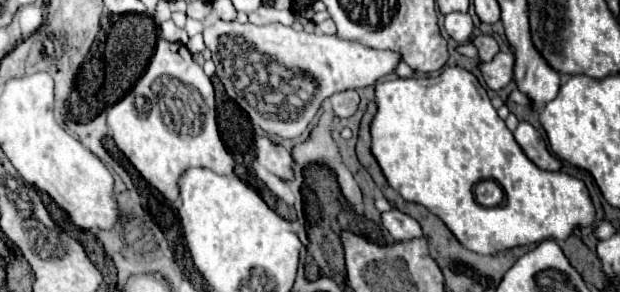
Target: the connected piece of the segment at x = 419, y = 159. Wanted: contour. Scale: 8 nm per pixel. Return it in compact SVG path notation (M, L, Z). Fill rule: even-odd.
M445 67L439 75L427 75L427 77L411 77L411 79L385 79L381 83L375 85L375 101L377 101L377 113L371 121L371 153L373 157L377 159L383 175L387 177L389 185L401 193L401 197L405 201L413 201L413 203L419 203L419 205L425 205L431 213L435 213L447 227L449 231L459 239L459 243L463 247L467 247L469 251L475 251L475 253L481 253L481 255L493 255L493 253L499 253L499 251L505 251L505 249L511 249L511 247L517 247L517 245L529 245L529 243L541 243L545 239L555 239L555 241L561 241L561 239L567 239L573 231L573 227L583 227L583 225L591 225L593 219L595 219L595 209L593 209L593 203L589 199L589 193L587 193L587 187L583 181L567 175L567 173L561 173L561 171L541 171L535 163L531 163L527 159L527 155L521 151L521 147L517 145L517 141L513 139L511 131L505 127L505 121L499 119L497 111L493 109L491 105L491 99L487 97L485 89L479 85L477 77L471 75L469 71L461 69L461 67ZM485 179L493 179L497 183L501 183L503 191L505 191L505 205L499 205L499 207L483 207L475 201L473 197L473 187L479 183L479 181L485 181Z

